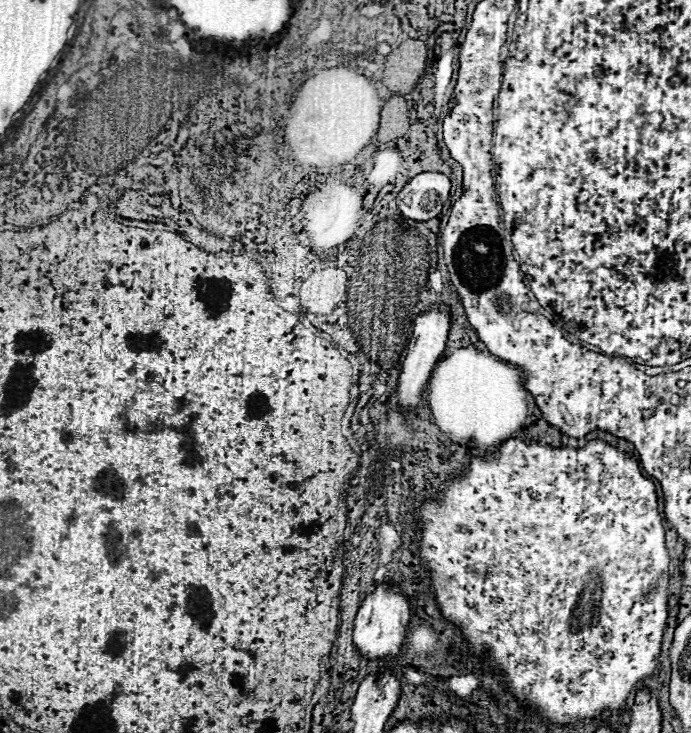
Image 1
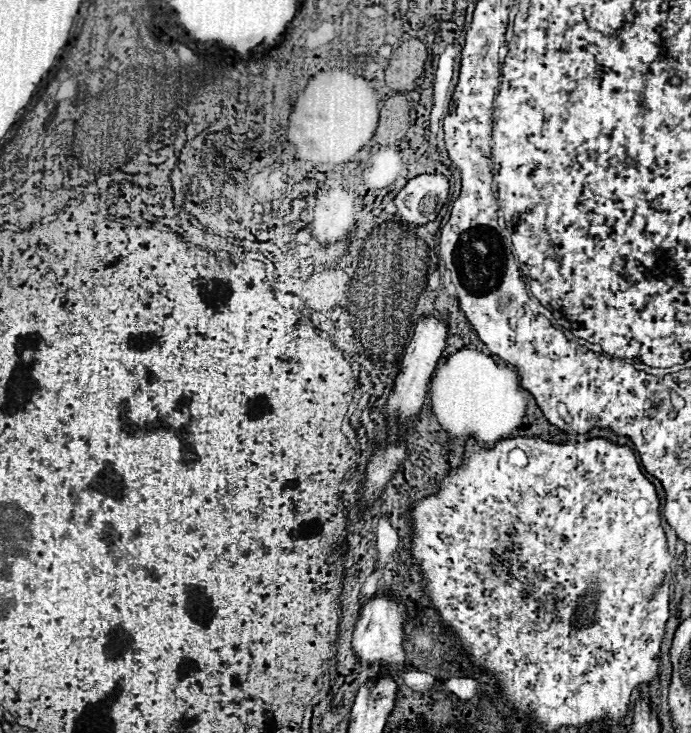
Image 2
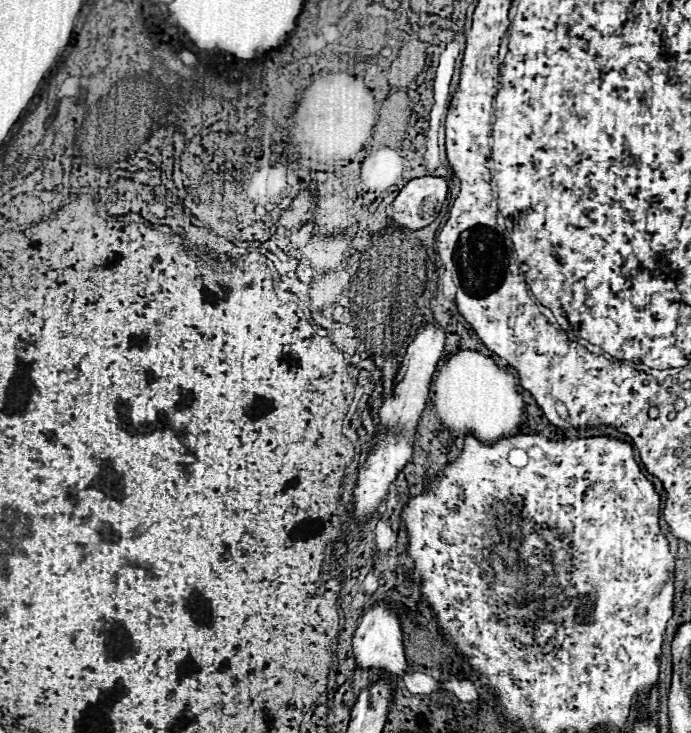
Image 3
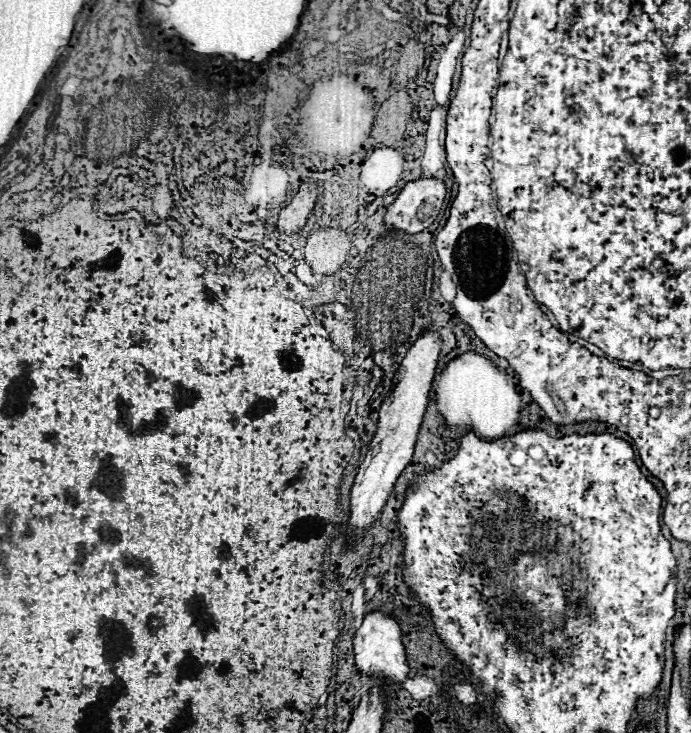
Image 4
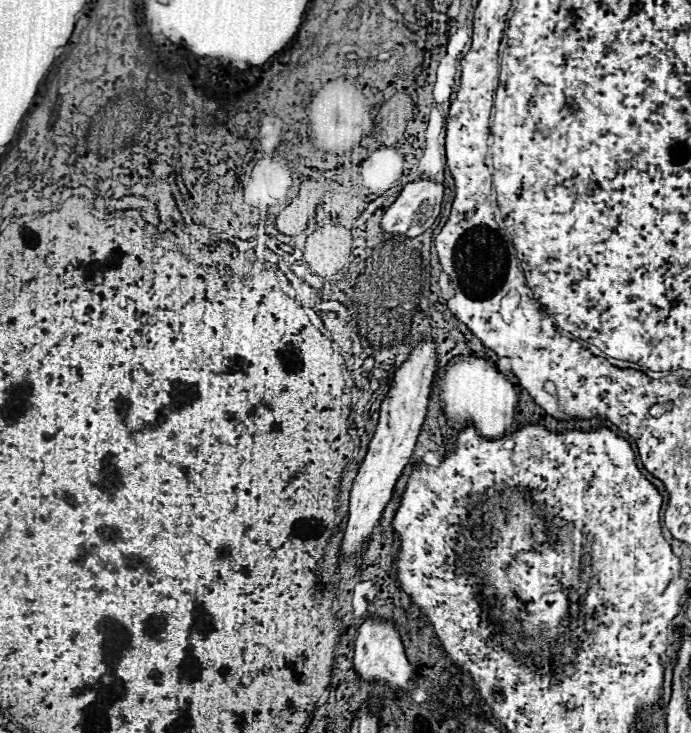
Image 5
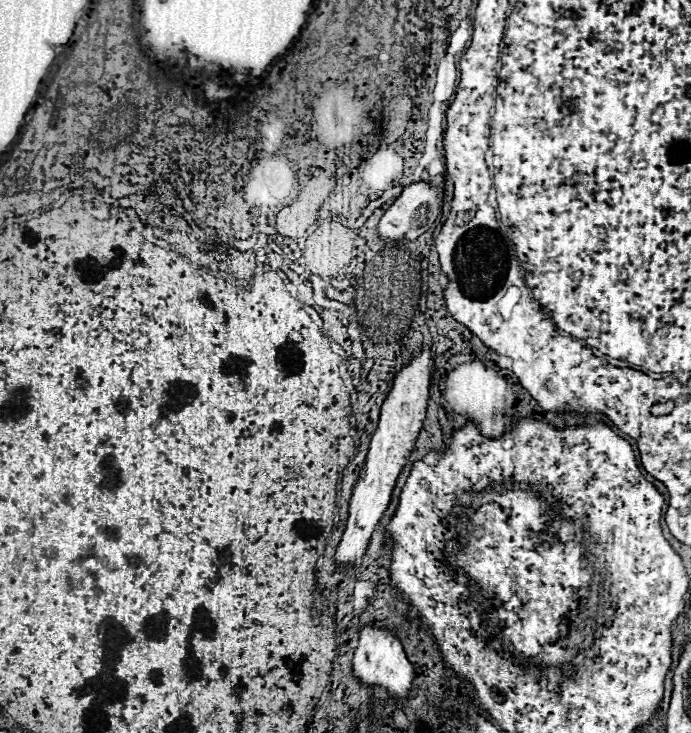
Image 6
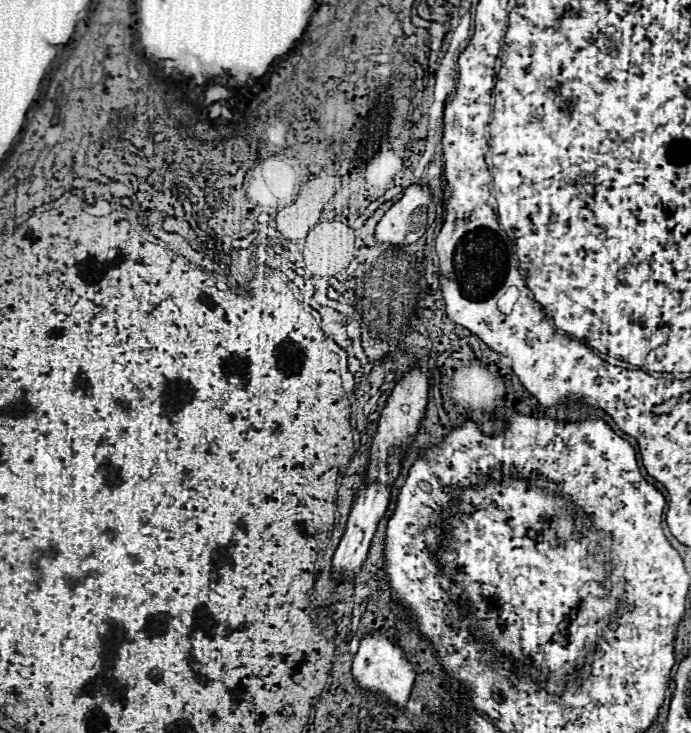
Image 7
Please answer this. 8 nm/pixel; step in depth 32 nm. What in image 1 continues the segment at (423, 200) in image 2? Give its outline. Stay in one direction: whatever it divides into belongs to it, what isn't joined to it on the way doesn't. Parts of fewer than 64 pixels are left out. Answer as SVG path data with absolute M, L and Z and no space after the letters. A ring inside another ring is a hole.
M442 172L414 176L396 196L400 214L410 220L432 220L450 196L450 178Z

